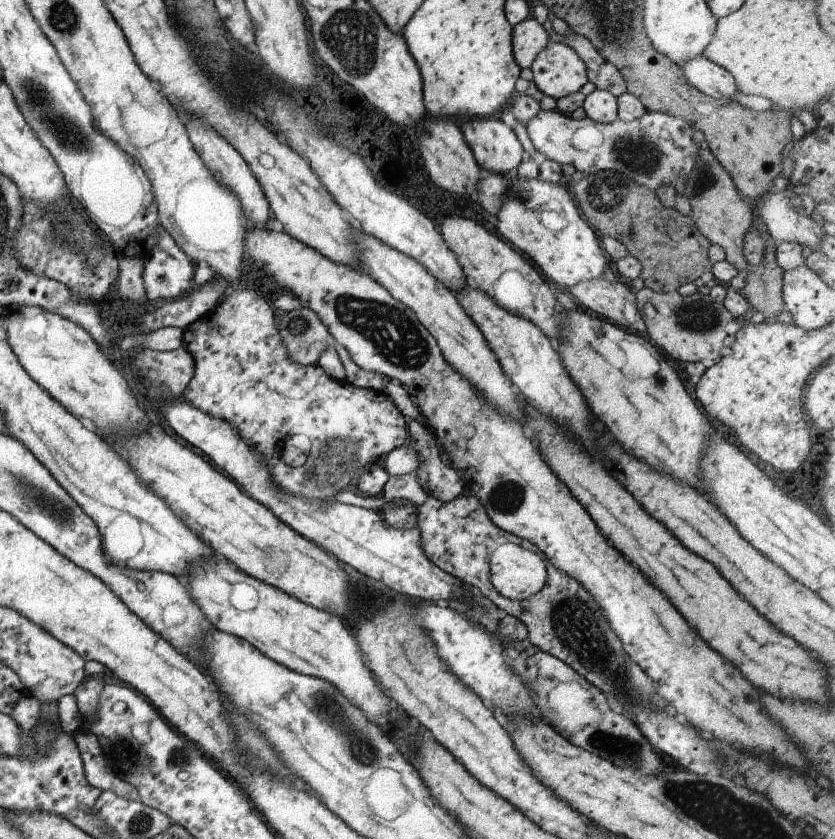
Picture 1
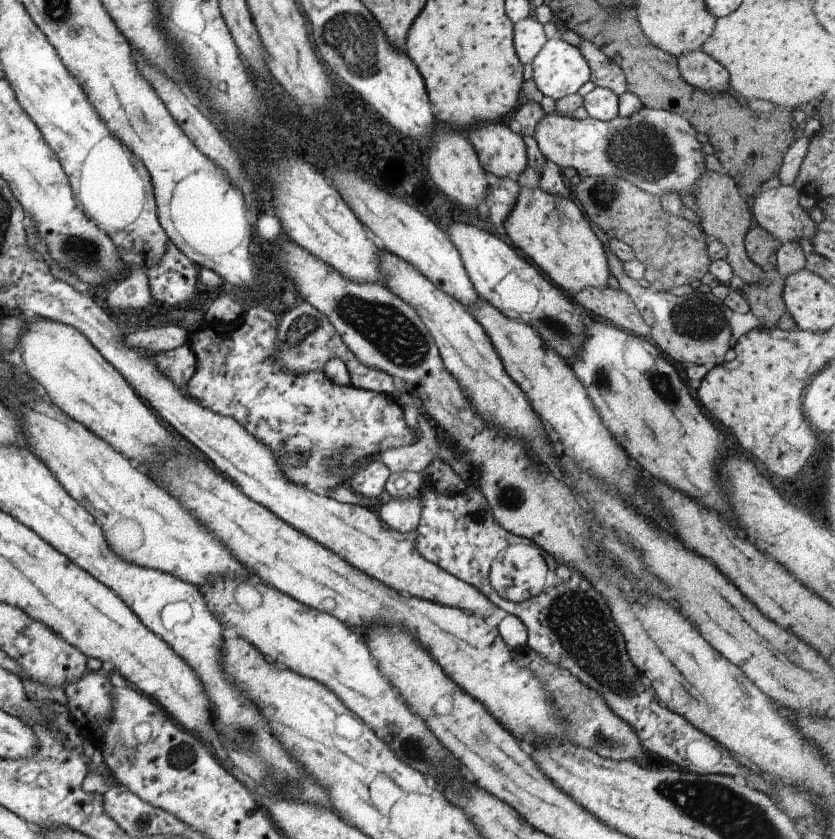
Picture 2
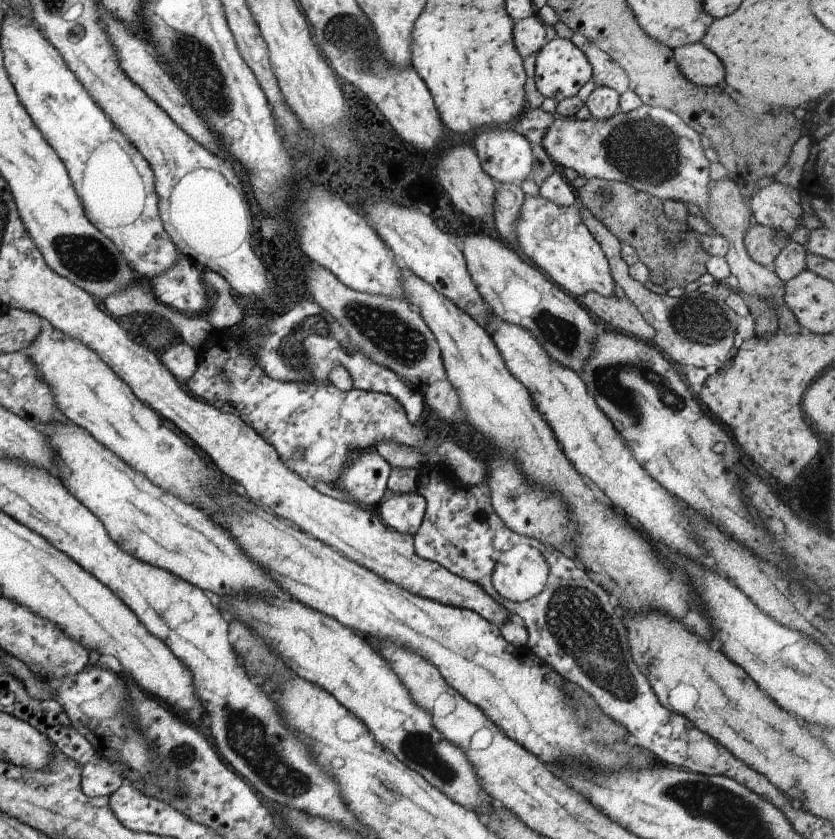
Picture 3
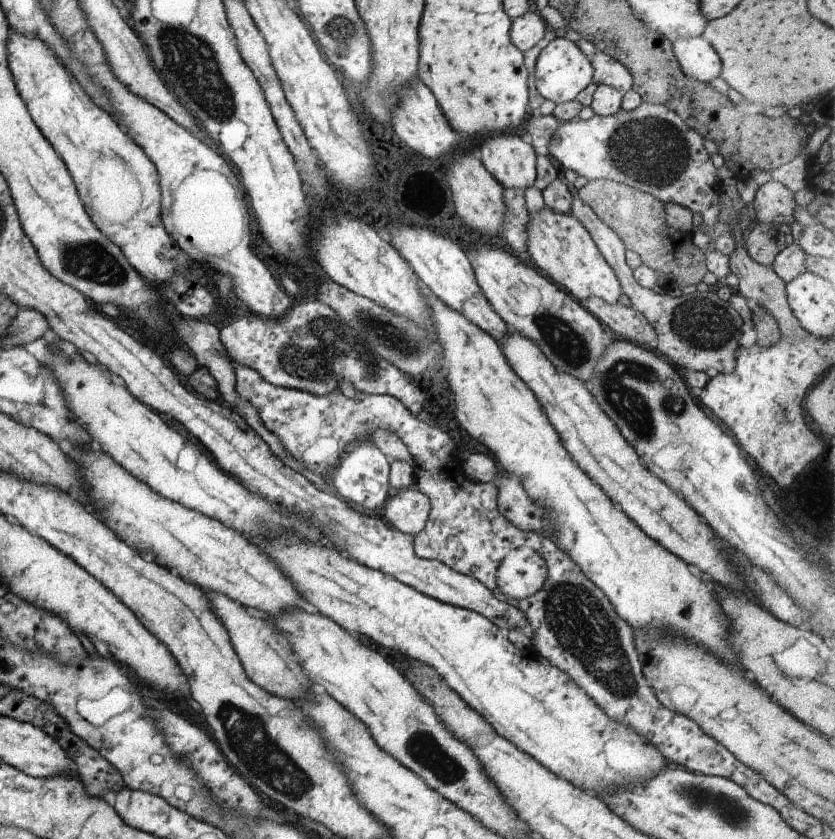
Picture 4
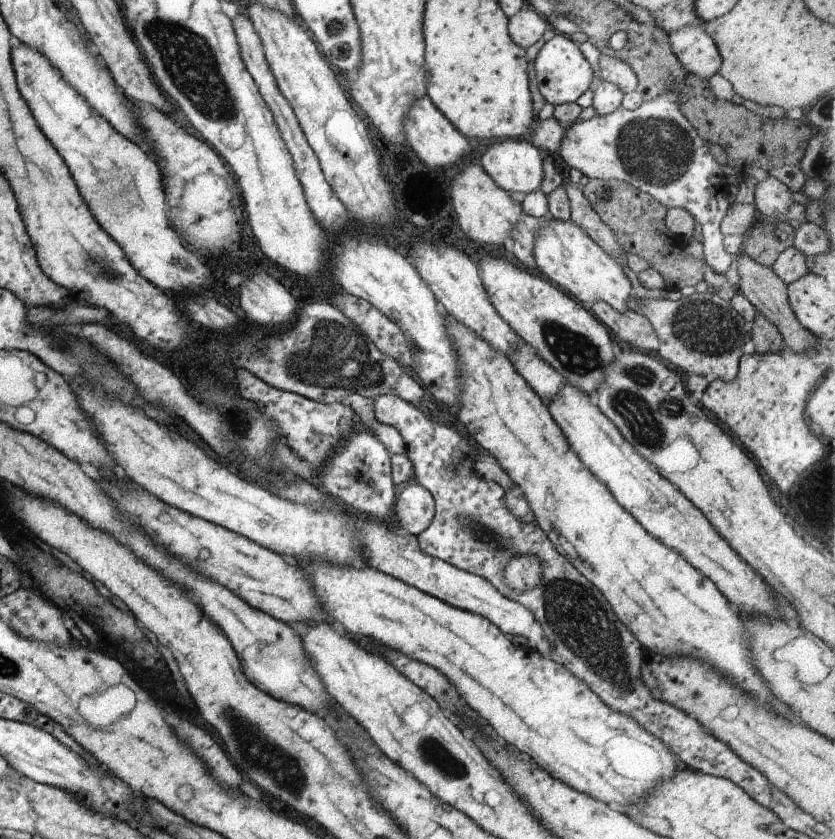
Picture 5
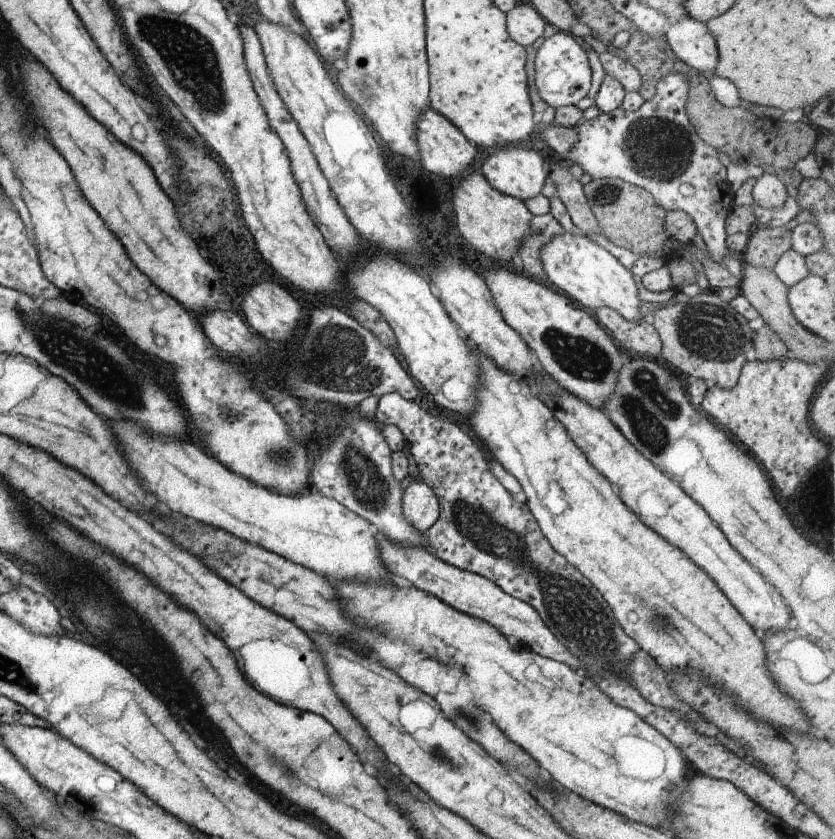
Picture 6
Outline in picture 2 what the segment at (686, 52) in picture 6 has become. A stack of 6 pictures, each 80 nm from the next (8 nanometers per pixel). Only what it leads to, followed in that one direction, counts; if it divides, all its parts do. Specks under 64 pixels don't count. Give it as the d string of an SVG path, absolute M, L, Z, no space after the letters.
M702 48L679 56L677 66L688 84L706 93L726 93L731 86L729 70Z

